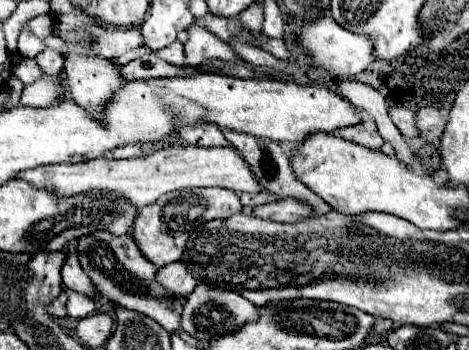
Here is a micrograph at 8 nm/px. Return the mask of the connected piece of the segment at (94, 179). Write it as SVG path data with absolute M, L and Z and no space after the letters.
M172 145L160 151L154 151L148 157L140 159L108 159L96 157L80 163L56 163L20 171L16 179L24 179L26 183L46 189L56 199L74 197L78 193L88 191L108 191L124 197L136 209L148 207L158 201L158 197L178 191L178 189L194 189L194 187L224 187L234 193L260 193L262 185L254 177L250 165L238 149L234 147L194 147L194 145Z

